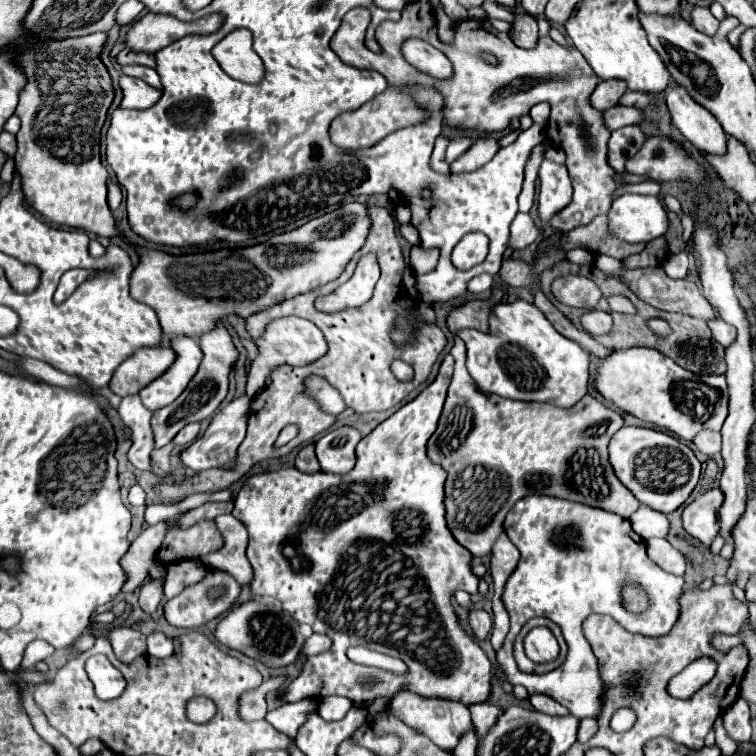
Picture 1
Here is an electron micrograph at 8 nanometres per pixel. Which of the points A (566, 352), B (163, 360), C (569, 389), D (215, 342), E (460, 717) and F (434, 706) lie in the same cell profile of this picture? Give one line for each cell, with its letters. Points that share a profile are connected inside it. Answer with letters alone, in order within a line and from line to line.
A C
B
D
E F

